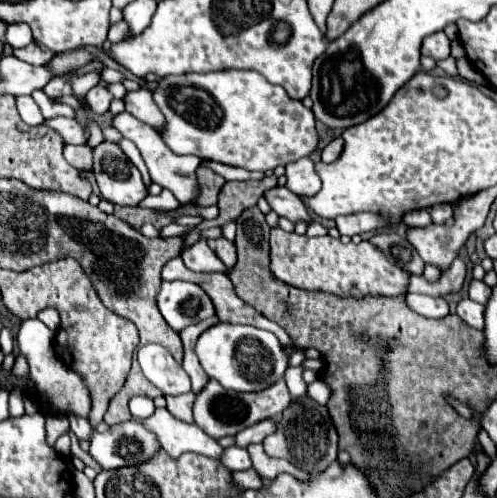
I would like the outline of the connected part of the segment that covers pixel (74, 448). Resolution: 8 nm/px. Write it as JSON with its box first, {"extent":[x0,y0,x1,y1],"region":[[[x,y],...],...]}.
{"extent":[68,432,102,473],"region":[[[68,432],[70,434],[71,438],[71,455],[75,456],[79,459],[81,459],[86,466],[90,466],[91,468],[94,468],[97,473],[102,472],[102,468],[100,468],[100,465],[93,460],[93,458],[86,452],[84,452],[79,444],[79,440],[76,437],[76,434],[74,432]]]}

